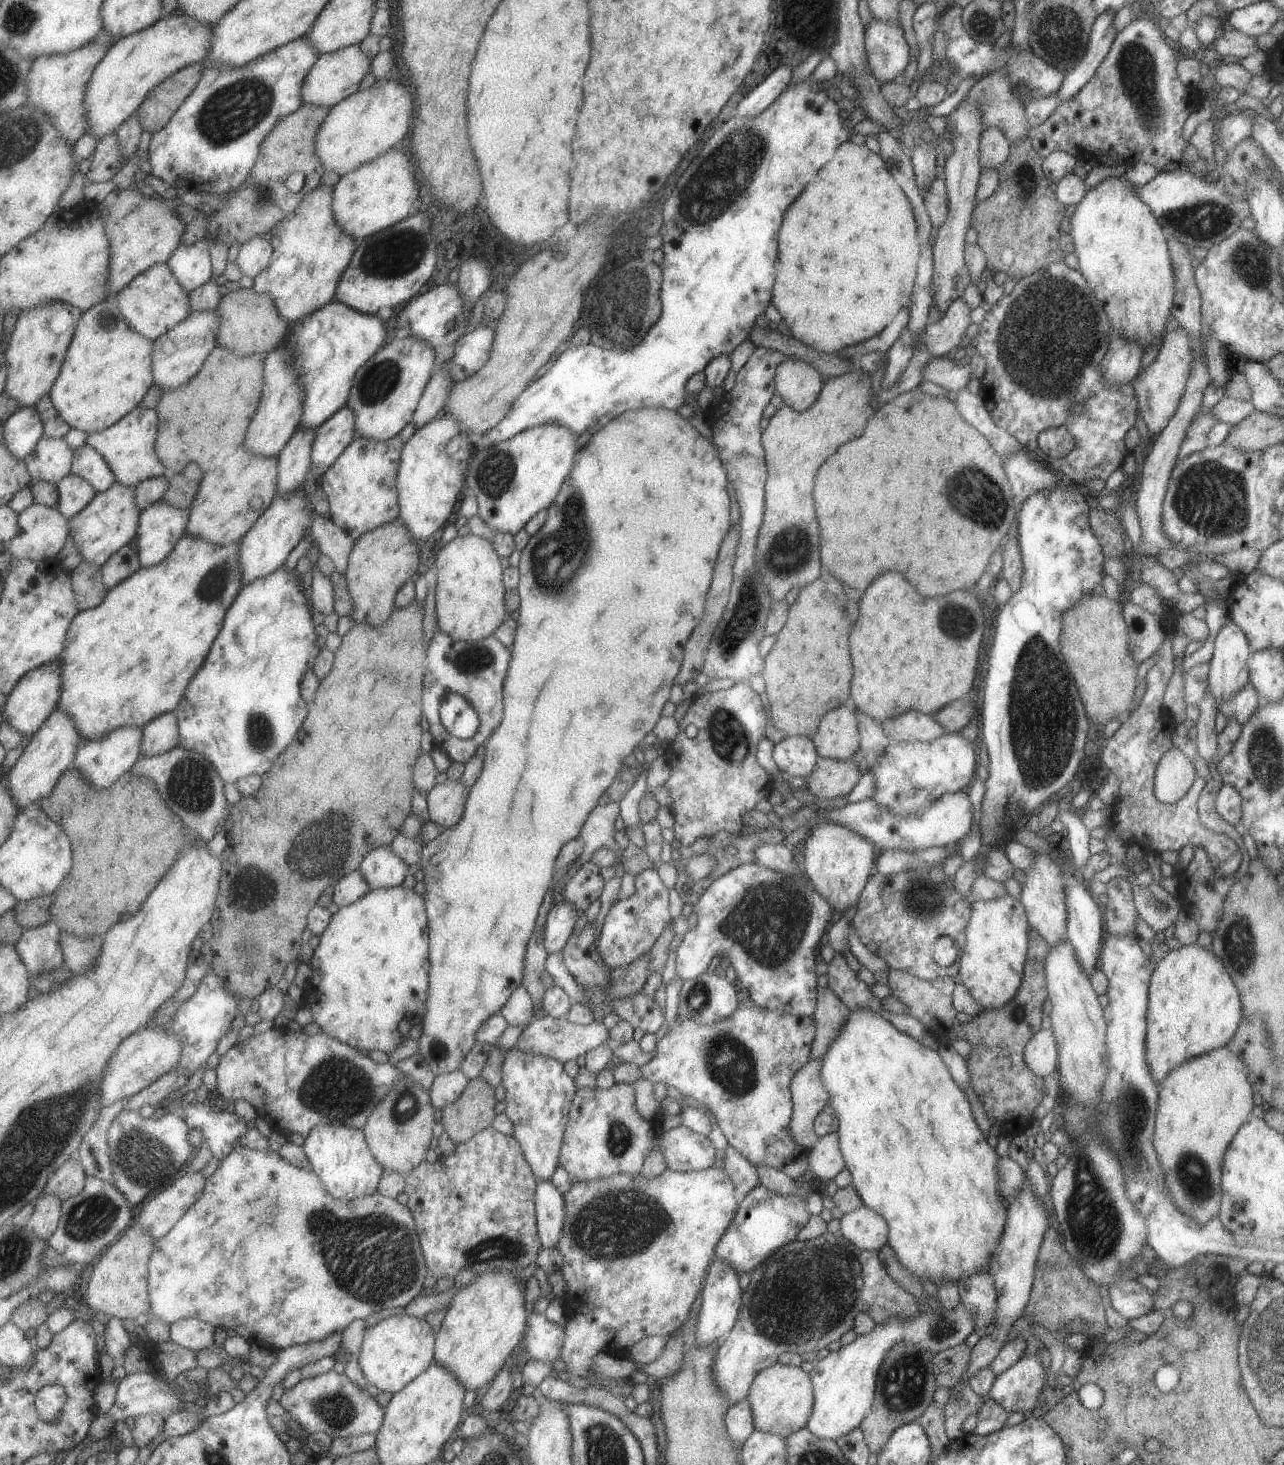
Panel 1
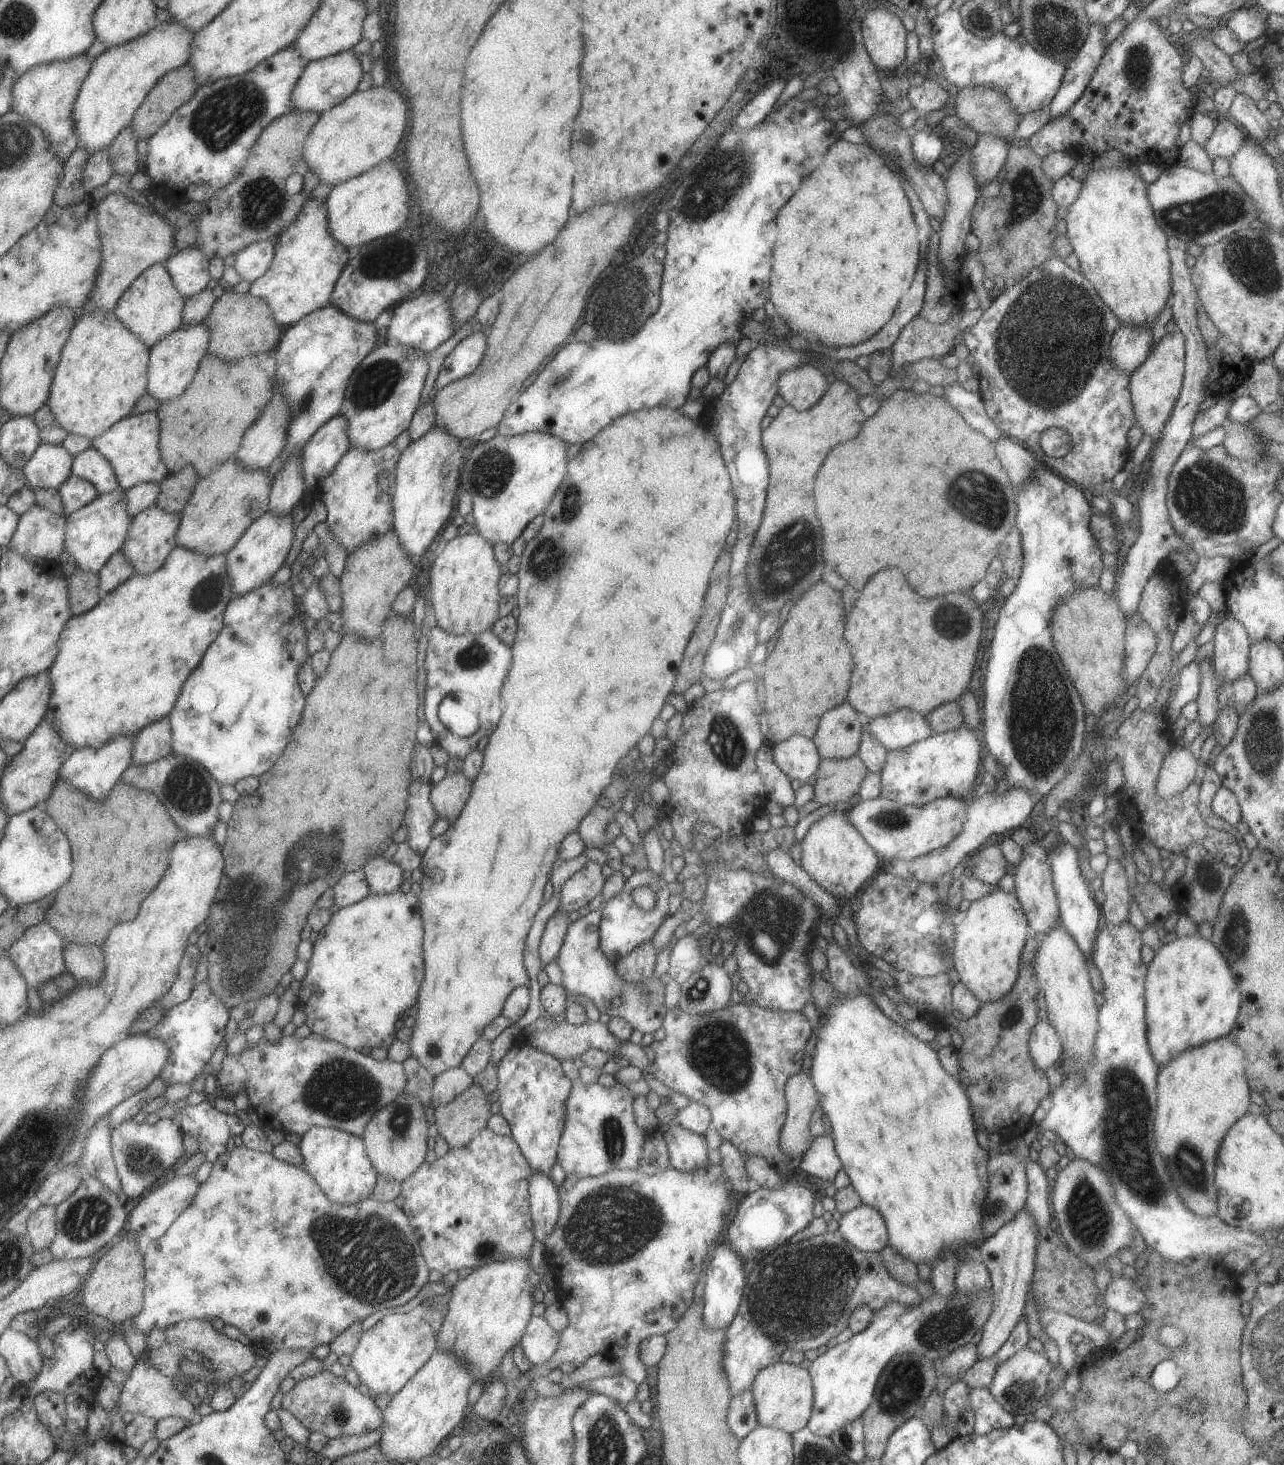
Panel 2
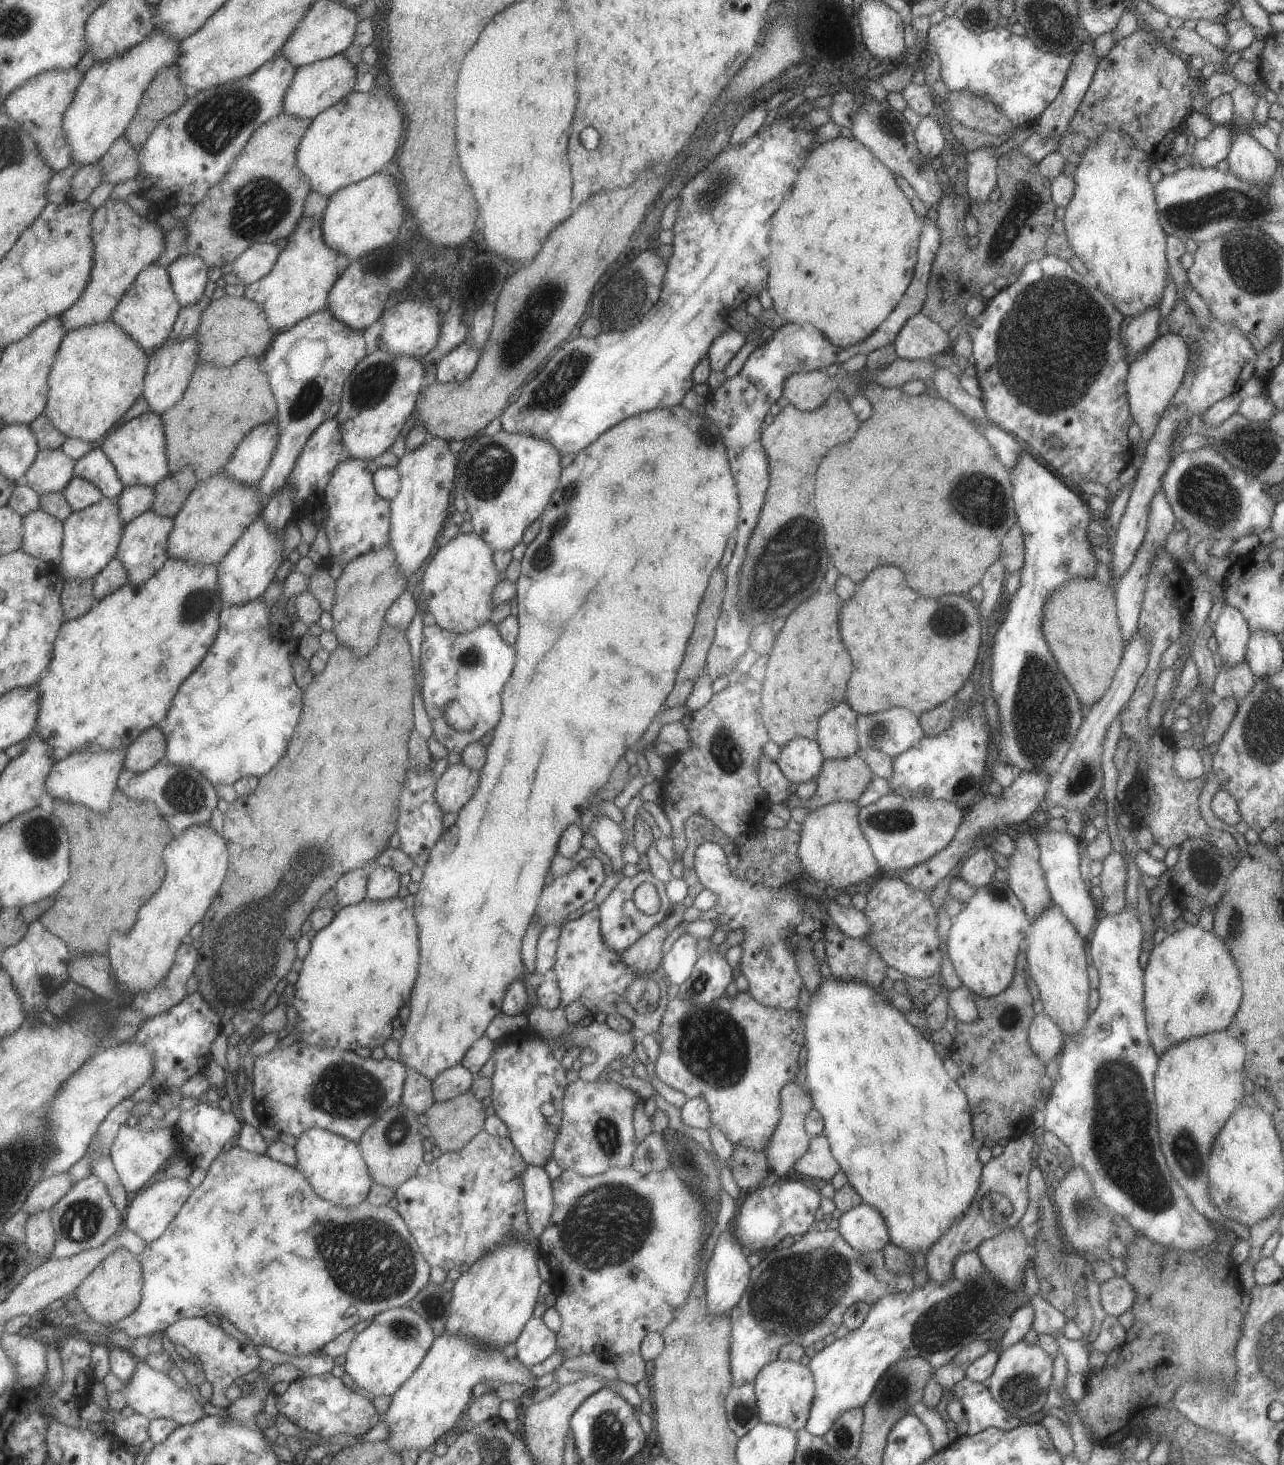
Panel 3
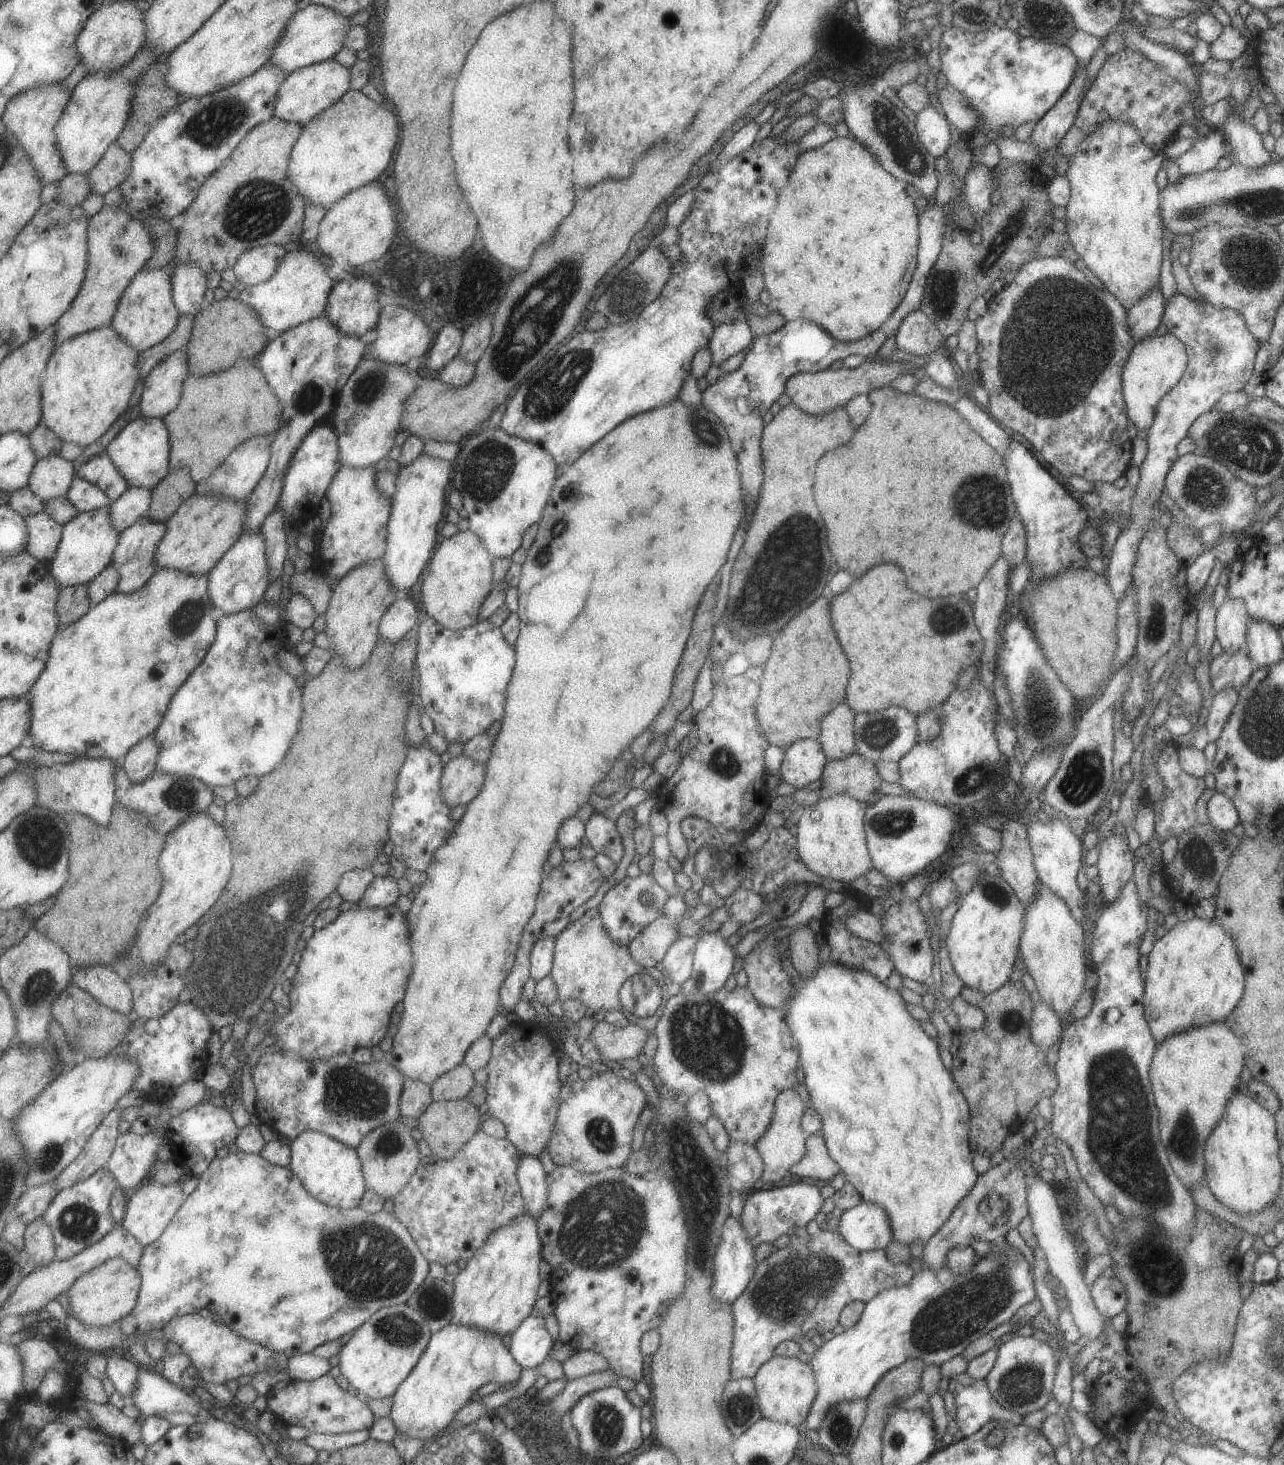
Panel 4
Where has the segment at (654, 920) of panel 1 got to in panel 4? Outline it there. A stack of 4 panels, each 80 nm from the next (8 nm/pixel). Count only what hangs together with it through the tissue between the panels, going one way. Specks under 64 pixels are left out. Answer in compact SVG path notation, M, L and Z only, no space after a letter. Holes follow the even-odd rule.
M640 873L636 877L625 876L621 881L609 887L599 899L596 909L608 937L618 945L627 946L632 938L635 938L650 922L653 922L653 919L663 914L663 904L668 897L666 890L653 880L651 873ZM644 894L652 895L652 905L649 908L639 901L639 897Z

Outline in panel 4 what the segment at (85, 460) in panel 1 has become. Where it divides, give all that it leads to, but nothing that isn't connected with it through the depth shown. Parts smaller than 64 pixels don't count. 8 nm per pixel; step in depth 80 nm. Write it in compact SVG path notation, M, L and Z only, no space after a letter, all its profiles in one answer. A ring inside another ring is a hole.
M107 452L85 461L78 468L78 475L96 484L112 502L115 502L130 487L128 480Z

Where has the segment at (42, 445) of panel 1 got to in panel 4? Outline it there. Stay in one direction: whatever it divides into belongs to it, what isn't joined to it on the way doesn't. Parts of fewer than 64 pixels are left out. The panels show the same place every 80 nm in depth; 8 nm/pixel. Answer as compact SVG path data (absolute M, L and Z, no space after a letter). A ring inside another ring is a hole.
M53 455L38 460L33 469L29 486L46 503L65 497L78 474L74 461Z

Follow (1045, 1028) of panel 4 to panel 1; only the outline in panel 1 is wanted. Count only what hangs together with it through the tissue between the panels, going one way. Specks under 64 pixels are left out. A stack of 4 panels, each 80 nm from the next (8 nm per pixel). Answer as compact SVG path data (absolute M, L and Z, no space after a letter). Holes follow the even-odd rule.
M1041 1028L1033 1034L1025 1043L1023 1060L1035 1076L1044 1078L1048 1074L1056 1075L1057 1047L1051 1030Z

